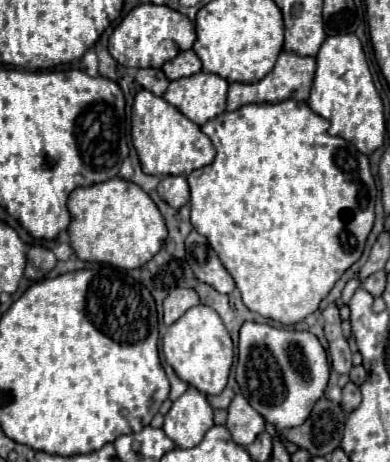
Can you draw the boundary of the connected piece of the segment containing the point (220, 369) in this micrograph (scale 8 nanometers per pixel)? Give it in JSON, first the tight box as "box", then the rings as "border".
{"box":[163,305,233,395],"border":[[[195,305],[167,329],[163,337],[163,355],[181,381],[197,387],[205,395],[219,395],[227,385],[233,365],[233,341],[215,309],[209,305]]]}

